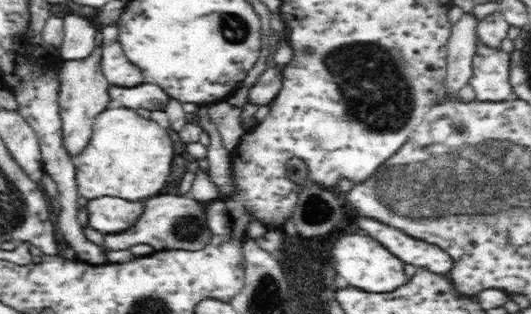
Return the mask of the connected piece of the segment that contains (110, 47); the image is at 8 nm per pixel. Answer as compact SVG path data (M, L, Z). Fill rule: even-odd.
M120 19L110 22L108 26L100 27L103 36L103 55L101 69L112 86L122 88L136 88L144 84L144 73L128 62L122 54L118 37L120 32Z

